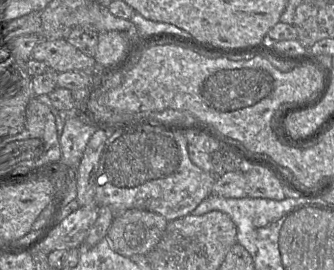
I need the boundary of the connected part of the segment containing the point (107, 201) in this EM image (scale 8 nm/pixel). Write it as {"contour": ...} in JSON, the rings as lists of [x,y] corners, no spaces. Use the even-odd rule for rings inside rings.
{"contour":[[[149,125],[140,126],[109,133],[95,179],[96,205],[109,207],[115,215],[129,209],[149,211],[170,222],[190,215],[203,200],[212,195],[215,181],[216,176],[213,173],[203,171],[190,160],[186,135]]]}

